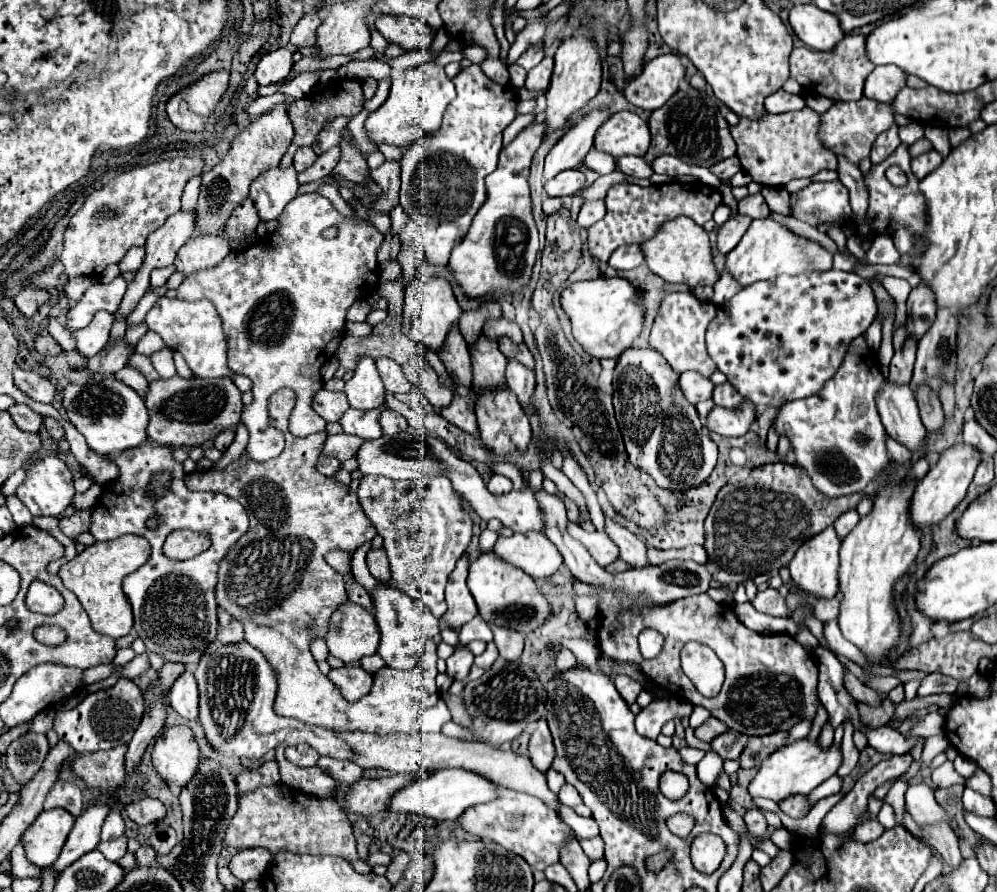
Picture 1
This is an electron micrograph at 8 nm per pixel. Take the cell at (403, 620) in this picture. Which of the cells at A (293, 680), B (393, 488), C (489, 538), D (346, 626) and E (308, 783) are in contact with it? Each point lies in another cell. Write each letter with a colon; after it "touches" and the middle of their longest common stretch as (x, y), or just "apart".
A: touches (405, 670)
B: touches (416, 599)
C: apart
D: touches (378, 630)
E: apart

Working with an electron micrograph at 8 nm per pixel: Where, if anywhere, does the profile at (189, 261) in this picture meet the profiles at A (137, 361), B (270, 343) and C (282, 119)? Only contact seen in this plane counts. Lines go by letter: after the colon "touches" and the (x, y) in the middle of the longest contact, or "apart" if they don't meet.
A: apart
B: touches (210, 267)
C: touches (207, 233)

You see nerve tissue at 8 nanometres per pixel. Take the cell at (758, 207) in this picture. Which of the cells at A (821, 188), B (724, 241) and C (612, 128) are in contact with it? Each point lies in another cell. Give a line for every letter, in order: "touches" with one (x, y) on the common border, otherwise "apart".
A: apart
B: touches (745, 215)
C: apart

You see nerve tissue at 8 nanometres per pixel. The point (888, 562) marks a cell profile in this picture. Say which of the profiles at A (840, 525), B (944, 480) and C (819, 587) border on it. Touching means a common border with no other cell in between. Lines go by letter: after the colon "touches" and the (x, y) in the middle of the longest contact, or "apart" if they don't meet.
A: touches (851, 530)
B: touches (908, 510)
C: touches (838, 567)

